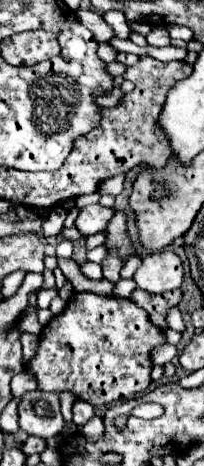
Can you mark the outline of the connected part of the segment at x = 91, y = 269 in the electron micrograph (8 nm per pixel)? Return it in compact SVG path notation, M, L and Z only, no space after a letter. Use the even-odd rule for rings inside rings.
M86 261L84 263L87 264L80 264L79 268L82 274L91 280L98 280L103 278L102 269L100 264L94 264L93 262Z

